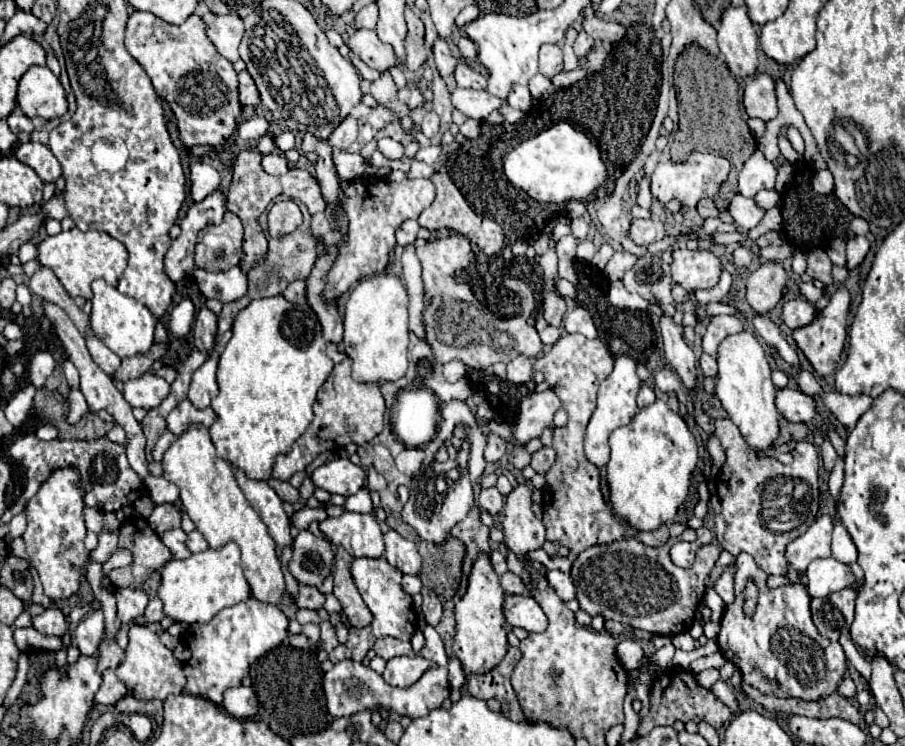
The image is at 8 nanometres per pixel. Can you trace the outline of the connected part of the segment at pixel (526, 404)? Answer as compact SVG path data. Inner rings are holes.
M553 390L533 392L521 398L519 414L513 424L513 432L517 442L523 446L531 438L539 438L539 434L553 424L553 414L561 408L561 400Z

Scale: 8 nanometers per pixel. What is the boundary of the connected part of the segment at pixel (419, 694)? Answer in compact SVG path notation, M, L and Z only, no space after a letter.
M417 614L418 623L423 623L423 636L425 636L425 646L419 650L419 656L425 656L427 660L433 660L437 666L427 670L421 680L417 680L413 686L409 688L393 688L389 686L377 672L373 672L369 666L363 666L359 662L353 660L343 660L337 662L333 666L333 670L329 670L323 678L323 692L325 692L325 700L327 700L327 710L332 717L340 718L351 716L359 710L369 710L373 706L383 706L395 714L403 714L409 718L419 718L419 716L427 716L431 710L441 708L443 700L449 698L449 682L447 682L447 654L443 650L443 640L441 636L435 632L433 626L429 626L425 622L423 615Z

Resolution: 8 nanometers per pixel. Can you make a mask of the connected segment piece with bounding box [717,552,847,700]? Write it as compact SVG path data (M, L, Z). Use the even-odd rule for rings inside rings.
M743 552L737 556L735 600L723 610L717 644L723 656L741 670L745 684L751 684L767 696L799 700L823 700L837 690L839 680L847 674L847 658L839 642L817 636L809 602L811 596L803 584L791 584L773 590L767 586L767 574L757 568L757 562L749 554ZM749 578L753 578L759 586L759 602L753 618L743 616L743 586ZM773 678L777 684L771 682Z

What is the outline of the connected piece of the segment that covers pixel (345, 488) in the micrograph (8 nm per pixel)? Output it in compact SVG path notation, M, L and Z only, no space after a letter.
M337 458L333 462L319 466L311 474L311 480L315 488L327 490L329 494L351 496L357 494L357 490L363 486L365 472L361 466L355 466L349 458Z

